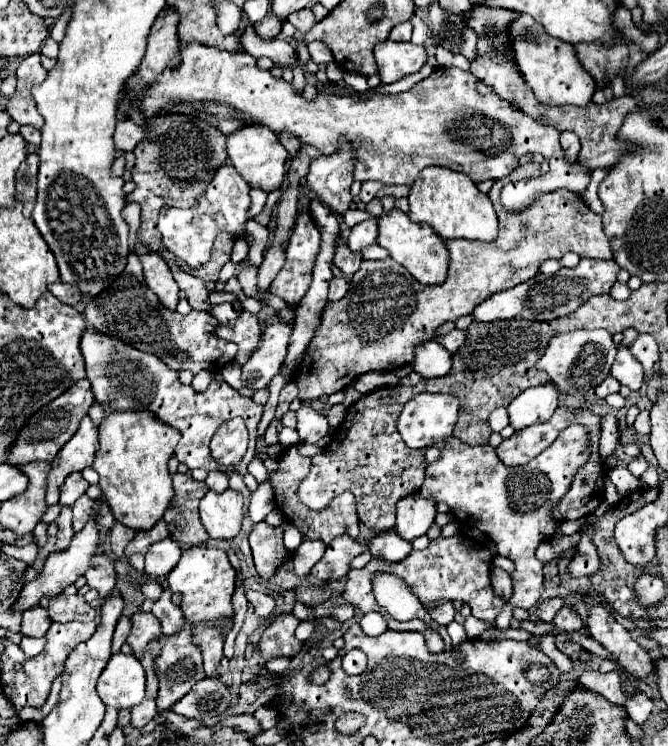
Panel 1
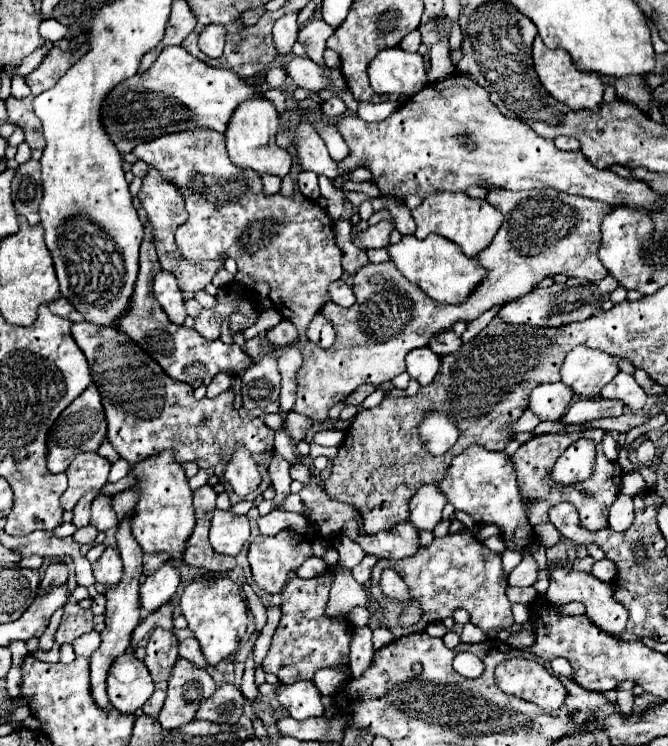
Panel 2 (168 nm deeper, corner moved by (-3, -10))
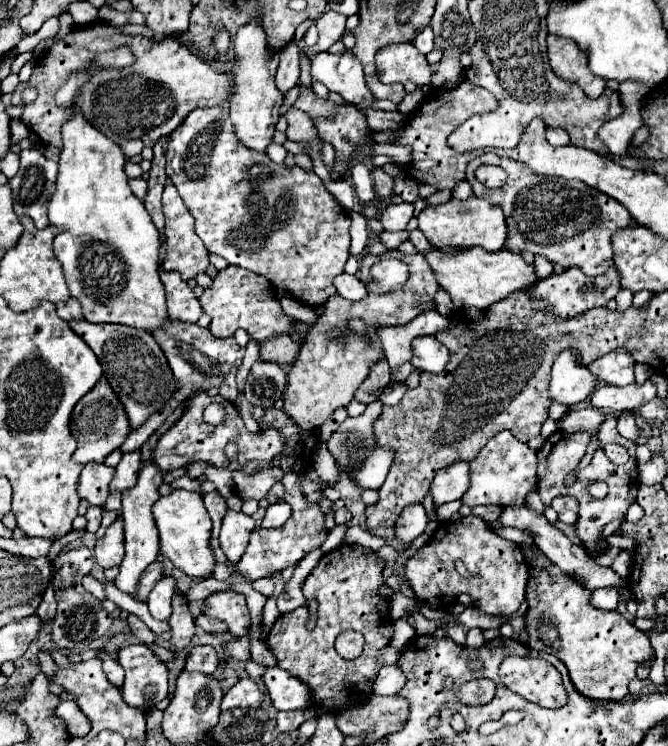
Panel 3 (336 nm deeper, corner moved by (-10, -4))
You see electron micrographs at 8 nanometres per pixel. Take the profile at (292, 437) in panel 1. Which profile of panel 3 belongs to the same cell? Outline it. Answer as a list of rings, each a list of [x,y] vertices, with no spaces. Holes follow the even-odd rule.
[[[379,400],[371,402],[371,406],[367,406],[367,410],[361,416],[357,416],[357,418],[345,418],[341,422],[341,426],[327,440],[327,448],[333,454],[337,466],[341,468],[341,472],[345,472],[345,474],[355,472],[353,480],[355,480],[355,486],[359,490],[365,490],[365,488],[379,490],[379,486],[383,486],[383,482],[385,482],[385,478],[389,474],[393,456],[395,456],[395,452],[391,448],[381,448],[375,442],[373,422],[375,422],[375,418],[379,418],[381,410],[383,410],[383,404]]]

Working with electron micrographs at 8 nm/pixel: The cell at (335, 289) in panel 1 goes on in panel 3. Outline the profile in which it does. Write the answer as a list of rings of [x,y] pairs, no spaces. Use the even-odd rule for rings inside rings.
[[[339,274],[335,276],[333,280],[333,286],[337,288],[337,292],[347,298],[347,300],[361,300],[367,296],[367,290],[365,290],[365,284],[357,278],[357,276],[349,276],[349,274]]]

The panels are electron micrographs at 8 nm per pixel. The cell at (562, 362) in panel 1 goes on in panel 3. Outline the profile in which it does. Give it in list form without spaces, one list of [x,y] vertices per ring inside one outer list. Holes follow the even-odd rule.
[[[619,348],[615,352],[595,360],[593,364],[589,364],[589,370],[599,380],[613,384],[613,386],[627,386],[627,384],[635,382],[633,368],[635,368],[635,360],[625,348]]]

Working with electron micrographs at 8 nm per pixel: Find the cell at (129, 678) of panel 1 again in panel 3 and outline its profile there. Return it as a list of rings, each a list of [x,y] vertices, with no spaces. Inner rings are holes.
[[[125,646],[117,652],[117,656],[119,664],[125,670],[125,684],[121,688],[121,694],[129,706],[149,708],[167,698],[167,664],[161,662],[149,646]]]

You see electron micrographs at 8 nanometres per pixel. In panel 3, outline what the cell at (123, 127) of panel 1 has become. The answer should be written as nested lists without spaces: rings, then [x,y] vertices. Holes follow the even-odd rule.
[[[229,102],[193,110],[171,134],[167,144],[167,176],[195,218],[195,232],[209,252],[223,256],[229,264],[269,276],[275,288],[291,292],[295,300],[307,306],[319,306],[337,292],[331,282],[343,272],[349,258],[349,212],[333,198],[315,172],[307,172],[299,166],[289,168],[285,164],[275,164],[267,154],[247,150],[247,146],[235,138]]]

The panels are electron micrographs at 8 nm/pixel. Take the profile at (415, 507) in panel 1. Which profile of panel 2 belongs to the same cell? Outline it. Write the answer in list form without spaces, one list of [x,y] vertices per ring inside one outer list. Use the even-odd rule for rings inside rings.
[[[436,484],[422,486],[410,500],[408,522],[416,532],[432,532],[434,526],[442,520],[442,508],[446,506],[446,496],[438,490]]]

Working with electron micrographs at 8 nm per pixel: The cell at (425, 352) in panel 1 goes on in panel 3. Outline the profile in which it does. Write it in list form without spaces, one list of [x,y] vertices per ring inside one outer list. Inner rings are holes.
[[[435,336],[415,338],[411,350],[413,350],[411,364],[421,372],[441,374],[449,360],[449,350]]]

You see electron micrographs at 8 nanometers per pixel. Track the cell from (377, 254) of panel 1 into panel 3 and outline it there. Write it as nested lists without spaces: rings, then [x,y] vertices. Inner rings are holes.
[[[403,230],[403,232],[383,232],[379,238],[381,238],[381,242],[383,242],[389,250],[393,250],[393,248],[397,248],[401,242],[409,240],[409,232],[407,232],[407,230]]]

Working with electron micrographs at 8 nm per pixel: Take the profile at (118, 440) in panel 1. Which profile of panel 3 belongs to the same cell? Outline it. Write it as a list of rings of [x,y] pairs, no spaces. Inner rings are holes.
[[[173,490],[173,494],[169,494],[167,498],[161,498],[153,506],[153,516],[159,528],[161,554],[169,558],[175,564],[175,568],[183,570],[193,578],[211,576],[215,568],[215,556],[209,546],[211,518],[203,506],[201,494],[187,492],[187,490]]]

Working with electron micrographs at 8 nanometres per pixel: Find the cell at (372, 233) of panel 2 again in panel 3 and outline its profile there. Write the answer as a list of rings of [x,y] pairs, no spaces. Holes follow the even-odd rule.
[[[401,202],[401,204],[389,204],[383,210],[381,216],[381,224],[385,230],[393,232],[393,230],[405,230],[407,222],[413,218],[413,204],[409,202]]]

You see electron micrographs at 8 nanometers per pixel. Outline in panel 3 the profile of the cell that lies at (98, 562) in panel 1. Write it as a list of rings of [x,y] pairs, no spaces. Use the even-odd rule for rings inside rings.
[[[121,516],[107,528],[105,536],[95,544],[95,558],[101,568],[119,566],[125,556],[123,548],[123,520]]]

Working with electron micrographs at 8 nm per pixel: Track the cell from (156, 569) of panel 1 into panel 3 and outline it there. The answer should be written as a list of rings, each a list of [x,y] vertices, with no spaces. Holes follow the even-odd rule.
[[[161,578],[155,588],[151,590],[149,594],[149,600],[147,600],[147,606],[149,606],[149,612],[155,620],[161,620],[161,622],[169,622],[171,614],[173,614],[173,608],[171,608],[171,598],[175,594],[177,586],[175,586],[175,580],[173,578]]]

